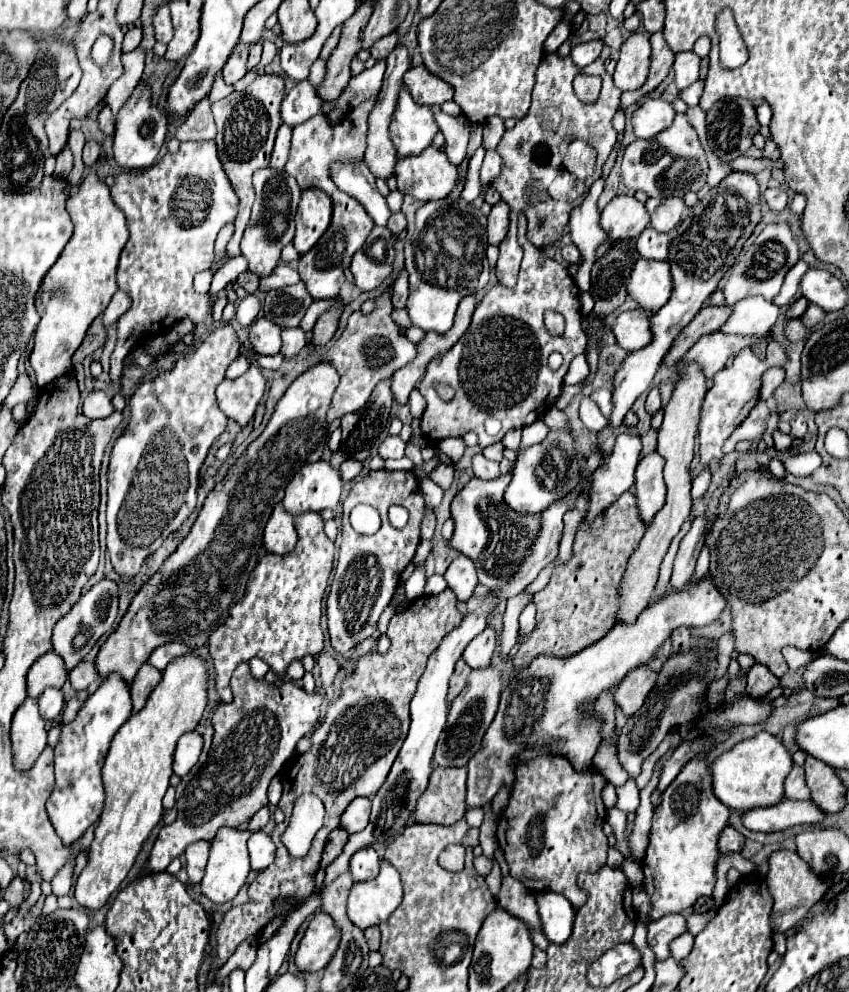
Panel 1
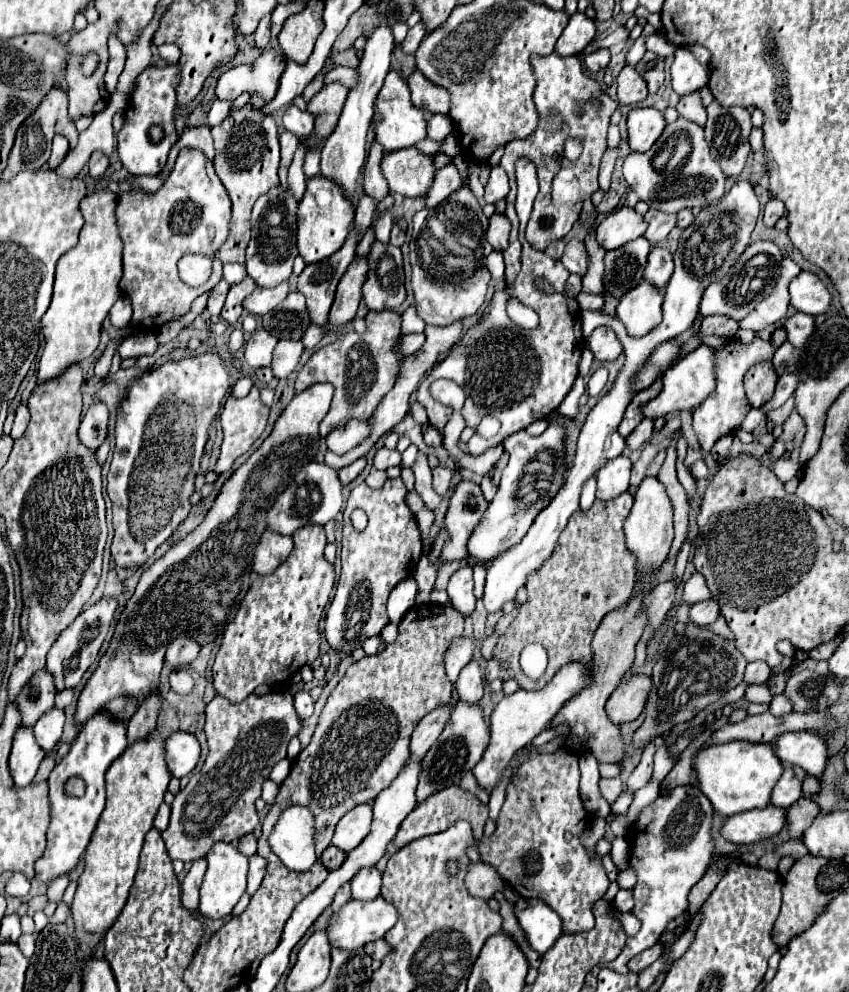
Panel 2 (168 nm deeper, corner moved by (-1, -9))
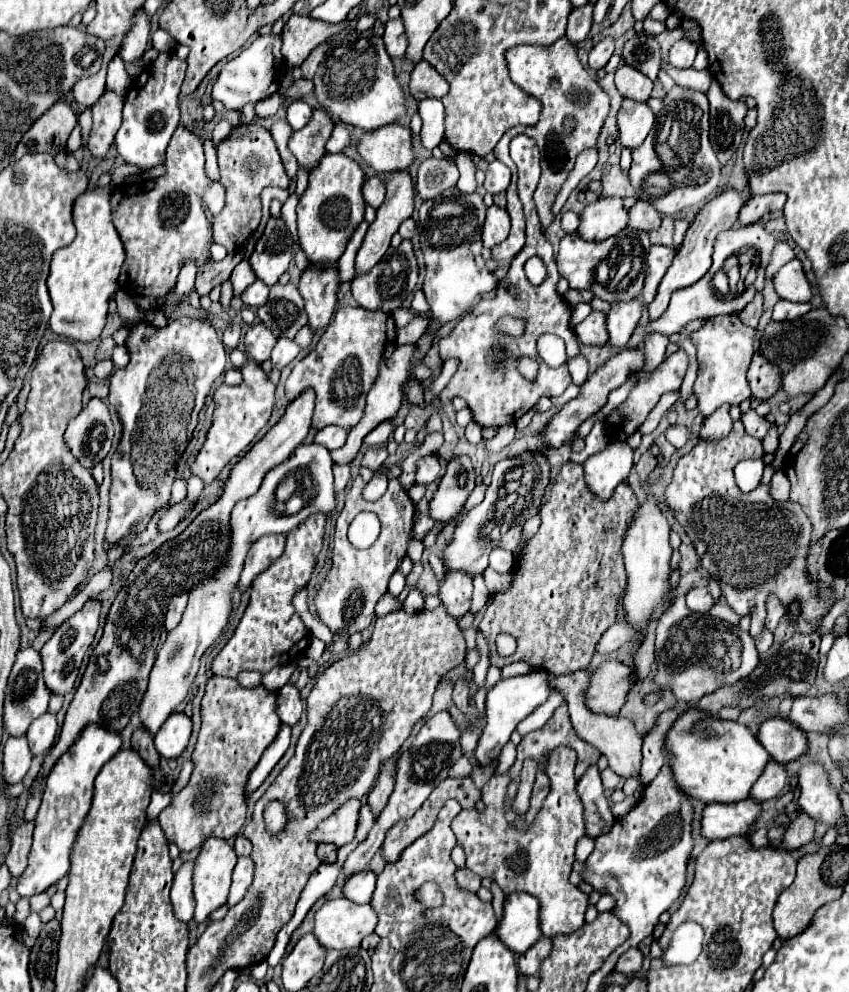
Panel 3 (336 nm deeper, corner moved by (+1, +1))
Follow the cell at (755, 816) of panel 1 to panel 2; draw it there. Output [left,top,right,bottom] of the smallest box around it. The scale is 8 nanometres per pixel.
[722,805,786,843]

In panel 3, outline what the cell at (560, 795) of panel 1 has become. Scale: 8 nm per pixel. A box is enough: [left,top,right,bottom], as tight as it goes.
[452,747,588,935]

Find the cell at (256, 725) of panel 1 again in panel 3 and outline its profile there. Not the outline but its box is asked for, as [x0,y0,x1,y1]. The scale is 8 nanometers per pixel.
[158,675,282,851]

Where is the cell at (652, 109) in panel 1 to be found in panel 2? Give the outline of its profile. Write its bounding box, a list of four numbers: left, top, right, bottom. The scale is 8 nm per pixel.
[628,107,666,151]

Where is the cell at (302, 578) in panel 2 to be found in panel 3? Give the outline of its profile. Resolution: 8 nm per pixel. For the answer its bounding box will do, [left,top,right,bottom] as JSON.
[212,513,325,677]

